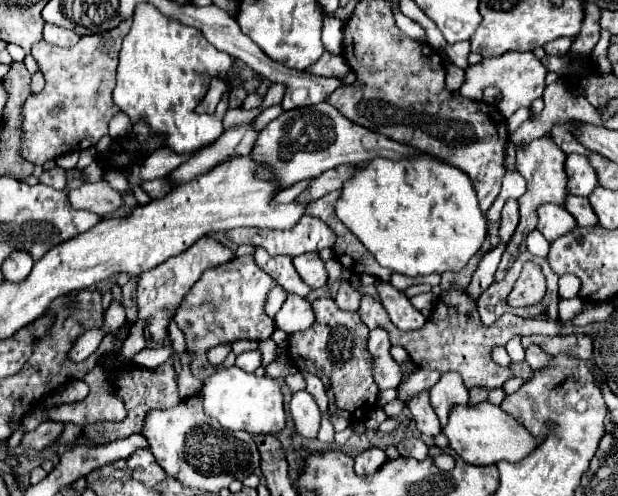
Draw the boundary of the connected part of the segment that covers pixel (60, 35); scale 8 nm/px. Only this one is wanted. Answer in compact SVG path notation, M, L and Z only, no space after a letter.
M46 23L44 25L44 41L48 41L50 45L58 45L58 47L72 47L78 43L78 35L74 31L68 31L68 29L62 29L62 27L56 27L56 25L50 25Z

